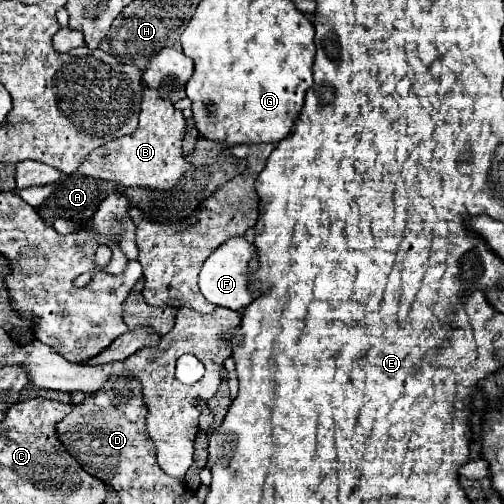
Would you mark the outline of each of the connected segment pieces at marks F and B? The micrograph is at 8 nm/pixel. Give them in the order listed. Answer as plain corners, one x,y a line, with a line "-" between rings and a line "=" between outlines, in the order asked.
234,237
226,241
226,245
220,245
204,263
198,283
200,293
214,305
226,307
232,311
244,311
260,293
258,289
250,289
250,277
248,277
248,263
256,255
256,249
252,243
248,243
244,237
=
142,85
142,105
140,121
132,135
112,139
96,147
80,165
80,175
90,175
106,181
116,181
122,187
152,187
152,189
172,189
190,163
182,155
186,119
180,109
158,95
156,89

